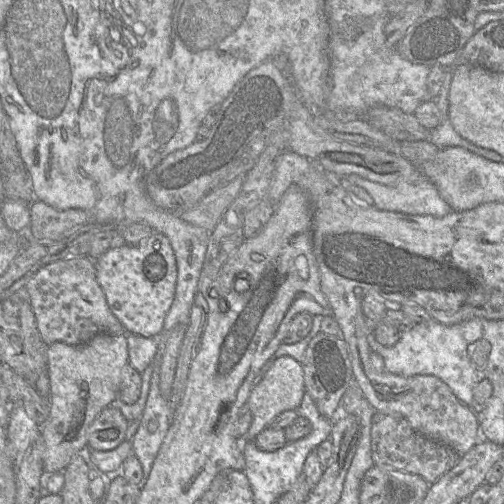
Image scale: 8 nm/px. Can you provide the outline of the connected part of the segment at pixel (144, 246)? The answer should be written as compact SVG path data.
M158 231L138 244L110 248L94 260L97 280L113 315L127 332L143 337L163 333L164 320L175 297L177 265L169 239Z

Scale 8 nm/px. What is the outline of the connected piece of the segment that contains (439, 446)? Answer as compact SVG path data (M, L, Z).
M375 413L371 440L373 461L376 466L419 475L429 484L433 484L451 470L461 457L453 447L416 431L403 416Z

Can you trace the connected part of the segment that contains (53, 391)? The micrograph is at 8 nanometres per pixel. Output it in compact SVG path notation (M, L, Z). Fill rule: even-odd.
M97 334L79 345L55 342L47 345L50 412L41 426L45 445L44 472L63 471L77 454L85 454L88 429L96 416L119 395L121 370L129 362L125 335Z

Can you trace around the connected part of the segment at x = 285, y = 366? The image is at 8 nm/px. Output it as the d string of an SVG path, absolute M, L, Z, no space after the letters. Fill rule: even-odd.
M290 356L277 358L261 382L251 390L247 403L252 413L252 422L245 439L255 441L258 434L262 432L277 415L287 410L298 409L305 392L304 370L301 363Z

